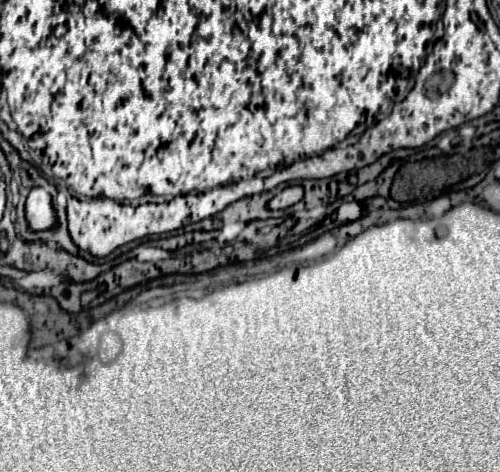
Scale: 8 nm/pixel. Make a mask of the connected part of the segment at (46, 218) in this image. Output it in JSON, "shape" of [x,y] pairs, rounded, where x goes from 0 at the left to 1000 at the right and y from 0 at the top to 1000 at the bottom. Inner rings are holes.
{"shape":[[[74,396],[74,422],[66,417],[54,417],[54,430],[50,430],[50,464],[54,464],[54,477],[66,494],[78,494],[78,489],[98,489],[110,481],[114,472],[114,451],[106,443],[106,430],[102,430],[102,413]]]}

